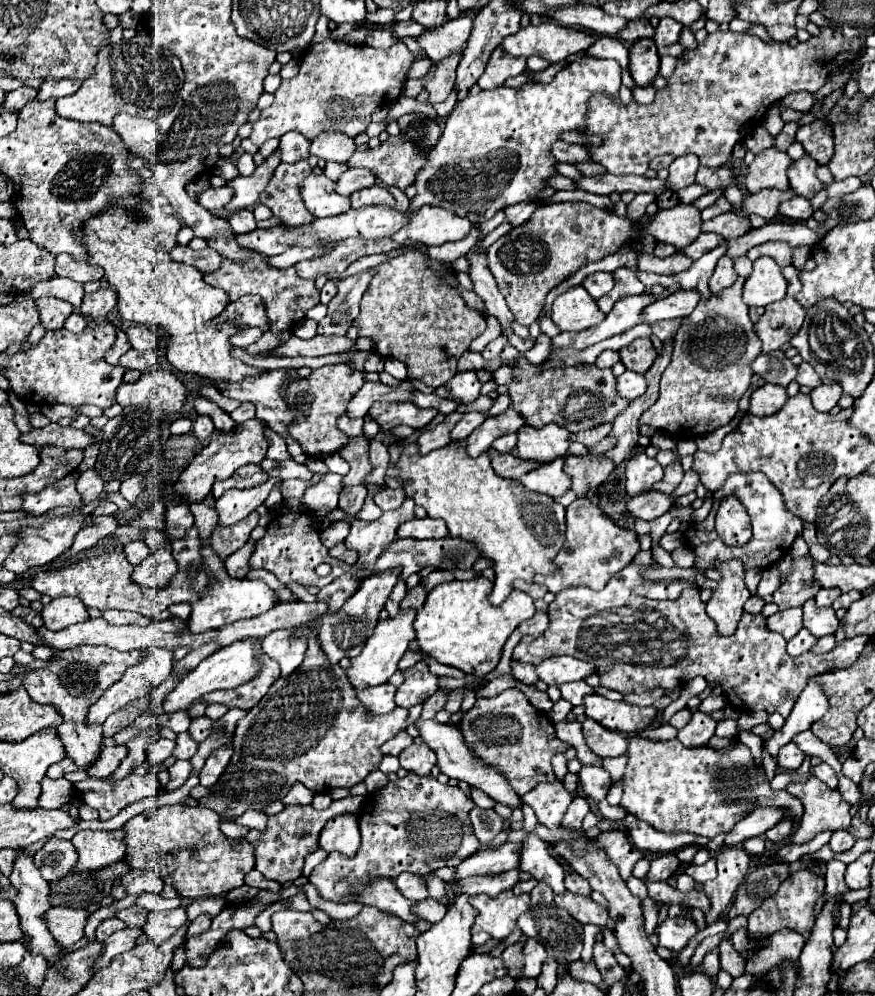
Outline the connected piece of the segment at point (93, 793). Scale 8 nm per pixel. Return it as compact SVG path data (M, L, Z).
M129 775L117 783L105 783L105 779L87 779L75 783L75 789L85 793L85 803L99 811L101 821L111 819L127 805L141 801L145 797L153 797L159 789L159 781L155 775Z

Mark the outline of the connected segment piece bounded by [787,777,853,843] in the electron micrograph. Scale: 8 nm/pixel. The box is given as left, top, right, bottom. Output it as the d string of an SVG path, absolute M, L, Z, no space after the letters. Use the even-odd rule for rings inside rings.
M817 777L805 783L791 783L787 791L797 795L805 807L801 825L789 837L789 843L809 843L821 831L851 829L851 805L837 789L825 787Z

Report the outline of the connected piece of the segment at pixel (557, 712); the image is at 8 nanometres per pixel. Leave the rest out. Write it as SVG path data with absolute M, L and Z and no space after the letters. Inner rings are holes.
M559 699L553 709L549 711L549 717L553 723L559 723L559 721L565 721L567 715L572 711L573 706L565 699Z

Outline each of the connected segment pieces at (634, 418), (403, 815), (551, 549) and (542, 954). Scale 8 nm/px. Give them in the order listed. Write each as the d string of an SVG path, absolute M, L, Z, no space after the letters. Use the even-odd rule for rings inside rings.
M667 341L665 343L665 351L655 359L655 363L651 365L651 369L645 373L647 377L647 391L637 397L635 401L629 403L627 411L621 413L615 421L613 421L613 429L611 429L611 437L617 439L615 447L605 451L601 457L609 459L613 465L619 465L623 463L625 459L629 459L631 451L635 451L637 447L637 439L639 439L639 417L645 409L649 409L655 401L657 401L657 395L659 395L659 379L661 379L661 373L665 371L665 367L669 365L669 357L671 357L671 349L673 349L673 341Z
M409 773L407 777L389 782L377 793L367 795L365 809L359 817L361 847L353 859L329 853L309 875L309 883L325 901L349 903L355 897L353 885L365 887L373 877L395 877L403 871L415 875L427 875L441 867L457 867L463 859L477 853L479 839L473 833L469 811L475 807L455 785L441 785L435 777L419 777ZM441 837L445 841L437 843Z
M409 443L401 455L401 459L387 469L385 475L387 487L403 487L407 497L411 497L419 507L425 507L427 515L433 519L443 519L447 529L453 537L461 537L471 541L479 551L481 557L493 563L495 571L495 589L489 595L489 603L493 607L501 605L513 589L513 581L533 581L535 575L551 575L557 573L557 565L551 561L563 549L565 537L565 507L555 503L553 497L537 495L531 491L521 491L521 485L511 479L501 479L495 475L487 451L481 453L477 459L465 455L463 449L455 445L447 445L445 449L431 451L427 455L417 455L417 445Z
M527 939L525 947L523 947L523 967L521 967L521 977L539 977L541 973L541 965L547 959L547 951L545 947L541 947L541 943Z

